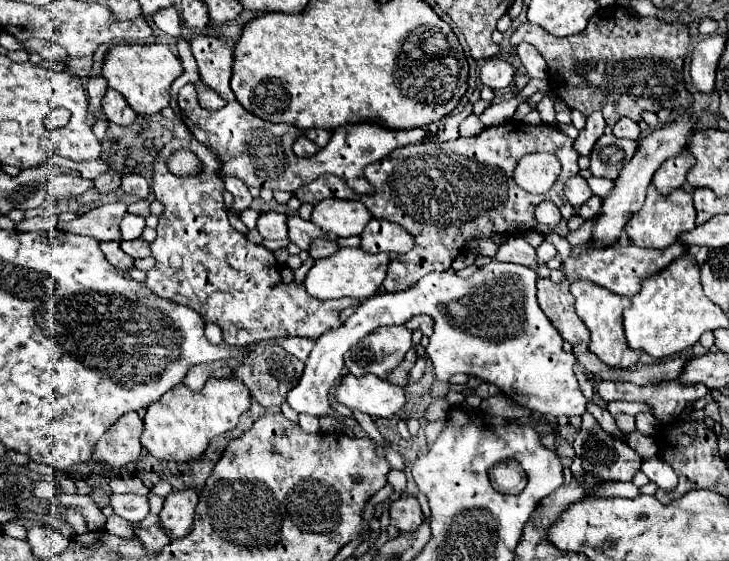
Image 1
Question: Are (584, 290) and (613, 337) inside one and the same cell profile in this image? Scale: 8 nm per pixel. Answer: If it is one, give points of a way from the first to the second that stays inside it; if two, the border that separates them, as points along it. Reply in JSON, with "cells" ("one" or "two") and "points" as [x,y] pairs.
{"cells":"one","points":[[607,307]]}

